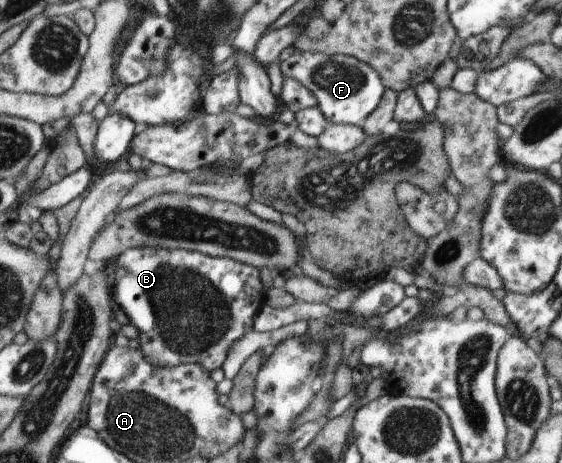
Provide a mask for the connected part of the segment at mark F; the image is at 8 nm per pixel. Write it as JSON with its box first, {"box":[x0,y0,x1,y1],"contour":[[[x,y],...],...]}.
{"box":[278,46,386,128],"contour":[[[290,46],[280,54],[278,60],[284,77],[296,78],[315,95],[317,107],[327,125],[348,124],[364,128],[367,117],[379,106],[386,89],[375,69],[352,56],[313,54]]]}

